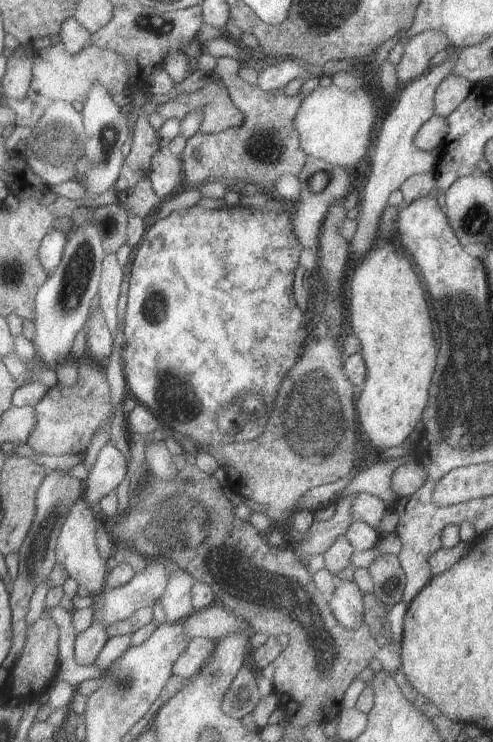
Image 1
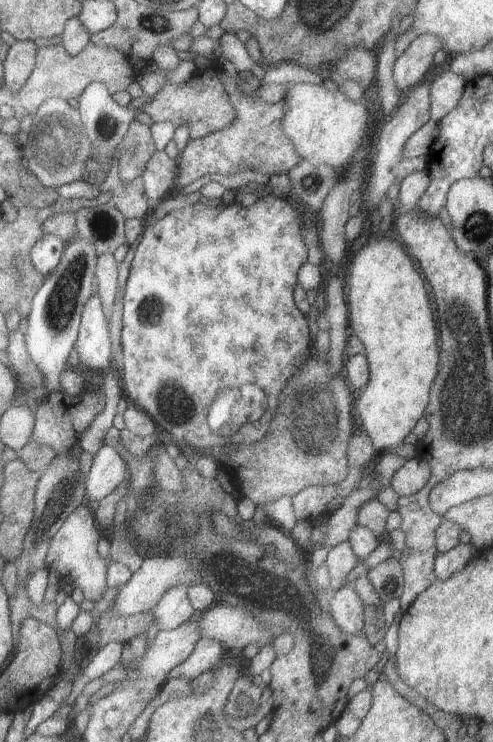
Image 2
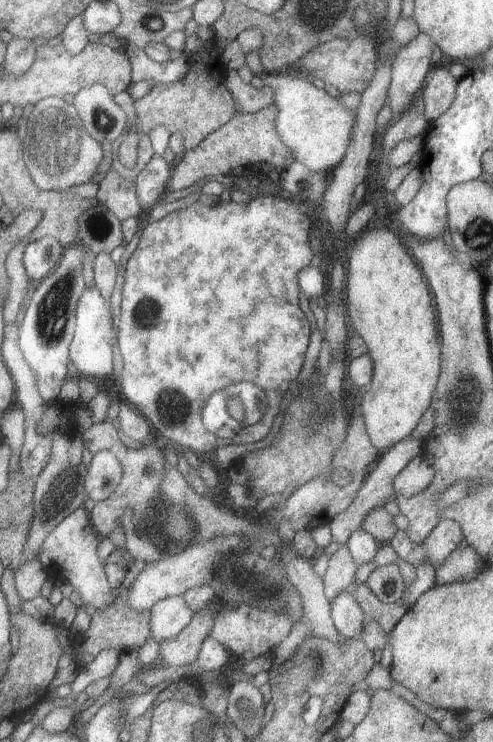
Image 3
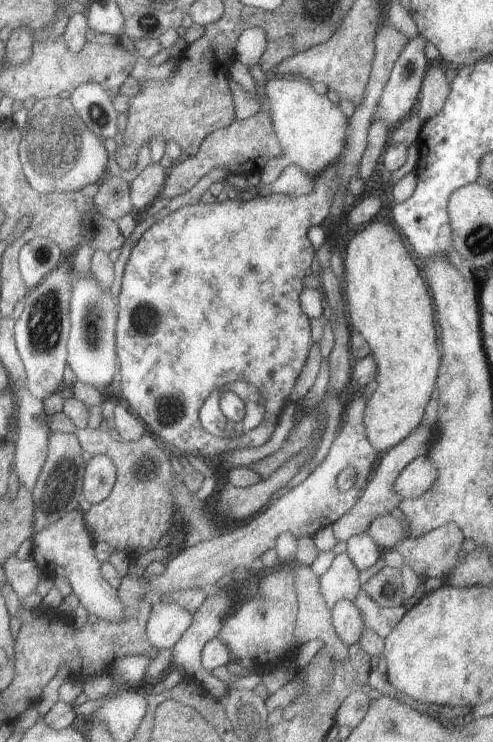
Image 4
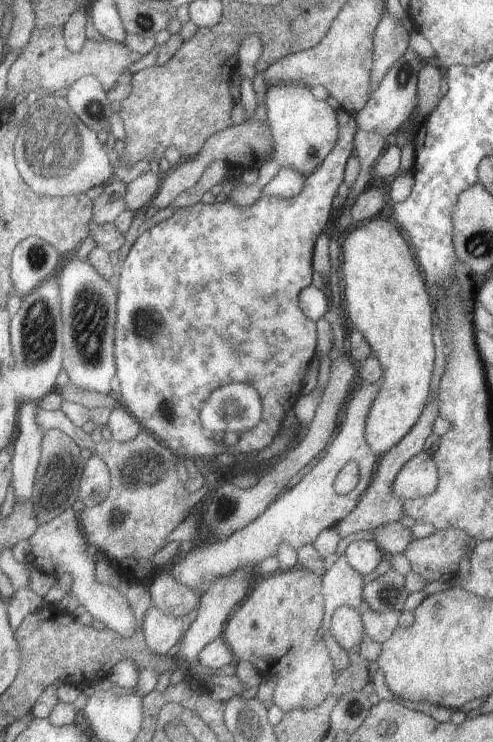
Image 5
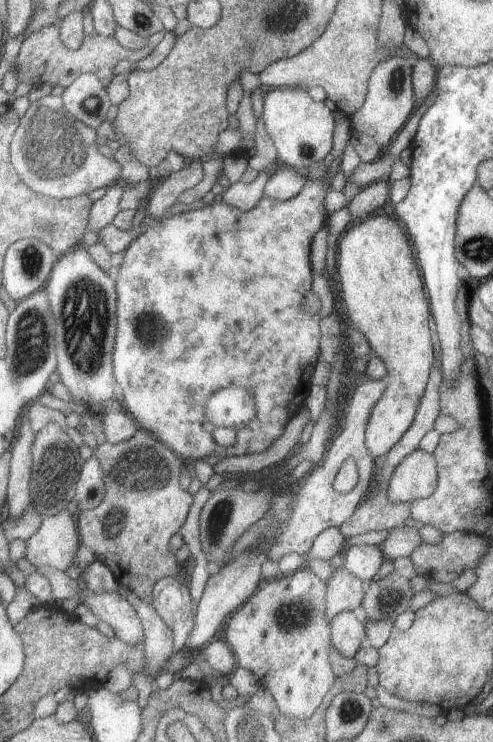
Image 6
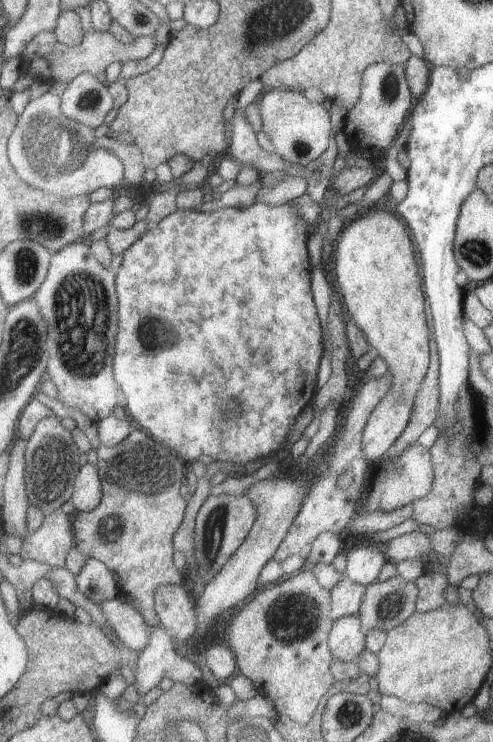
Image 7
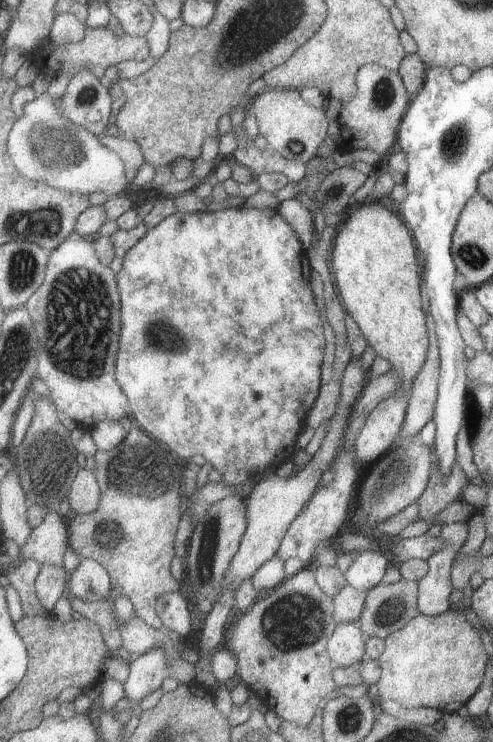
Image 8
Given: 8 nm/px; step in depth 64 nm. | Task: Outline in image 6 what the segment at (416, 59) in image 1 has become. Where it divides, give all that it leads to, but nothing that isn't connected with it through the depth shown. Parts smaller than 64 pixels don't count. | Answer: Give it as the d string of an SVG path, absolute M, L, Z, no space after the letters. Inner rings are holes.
M409 56L391 58L389 62L383 62L373 68L367 84L367 98L363 106L351 114L353 132L373 136L379 146L387 146L393 142L393 138L401 132L401 128L409 122L413 112L417 110L413 84L411 84L411 72L413 72L415 60Z

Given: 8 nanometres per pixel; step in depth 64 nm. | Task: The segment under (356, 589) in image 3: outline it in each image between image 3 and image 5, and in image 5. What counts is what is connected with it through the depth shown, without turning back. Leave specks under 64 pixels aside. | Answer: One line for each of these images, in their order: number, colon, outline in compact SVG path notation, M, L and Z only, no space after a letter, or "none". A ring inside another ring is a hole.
4: M359 592L355 596L353 604L361 612L365 626L369 630L375 630L379 634L379 638L385 638L399 624L399 620L403 618L403 614L407 612L405 604L401 604L397 608L379 608L373 600L369 600L365 596L365 592Z
5: M363 598L357 604L357 610L361 612L361 622L367 636L373 636L377 642L385 642L389 634L399 626L399 618L403 610L389 610L389 612L375 612Z

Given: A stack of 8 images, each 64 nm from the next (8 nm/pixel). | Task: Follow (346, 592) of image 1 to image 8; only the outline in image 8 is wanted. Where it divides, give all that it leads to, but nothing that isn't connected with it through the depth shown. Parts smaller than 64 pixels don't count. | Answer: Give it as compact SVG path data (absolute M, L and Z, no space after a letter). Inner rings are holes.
M359 620L335 626L333 634L327 640L327 654L333 660L333 666L347 668L357 664L365 656L365 636L359 626Z

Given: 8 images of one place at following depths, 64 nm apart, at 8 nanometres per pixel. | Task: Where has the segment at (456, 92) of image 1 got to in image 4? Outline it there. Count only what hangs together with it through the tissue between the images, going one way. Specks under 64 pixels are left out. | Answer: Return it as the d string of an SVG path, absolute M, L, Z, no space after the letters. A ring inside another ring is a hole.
M429 66L419 92L419 106L415 110L423 124L441 112L449 96L449 90L451 90L451 82L447 80L445 72L439 66Z

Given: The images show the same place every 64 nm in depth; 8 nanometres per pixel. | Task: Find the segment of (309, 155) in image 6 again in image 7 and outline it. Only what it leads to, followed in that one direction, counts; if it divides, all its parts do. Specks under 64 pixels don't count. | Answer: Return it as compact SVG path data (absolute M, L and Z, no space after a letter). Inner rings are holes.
M265 90L259 96L261 112L261 130L271 140L271 146L277 156L281 156L291 166L307 166L311 160L317 160L329 146L331 138L331 120L321 104L309 102L301 90ZM261 180L249 184L249 186L243 186L243 184L231 184L231 188L227 192L221 194L219 200L213 200L213 202L201 202L197 208L193 210L221 210L221 208L237 208L237 210L247 210L249 206L255 204L255 198L257 198L257 192L261 190Z

